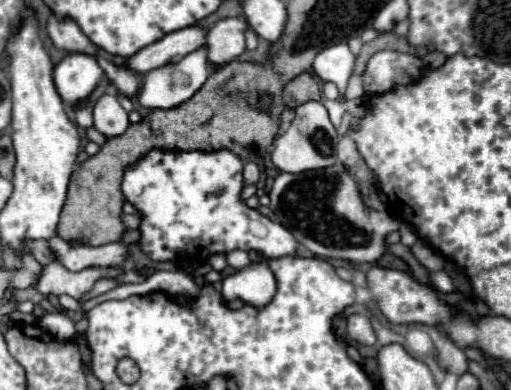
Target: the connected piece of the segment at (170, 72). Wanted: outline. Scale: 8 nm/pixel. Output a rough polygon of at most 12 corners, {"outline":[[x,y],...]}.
{"outline":[[205,46],[151,70],[141,106],[175,108],[207,80]]}

